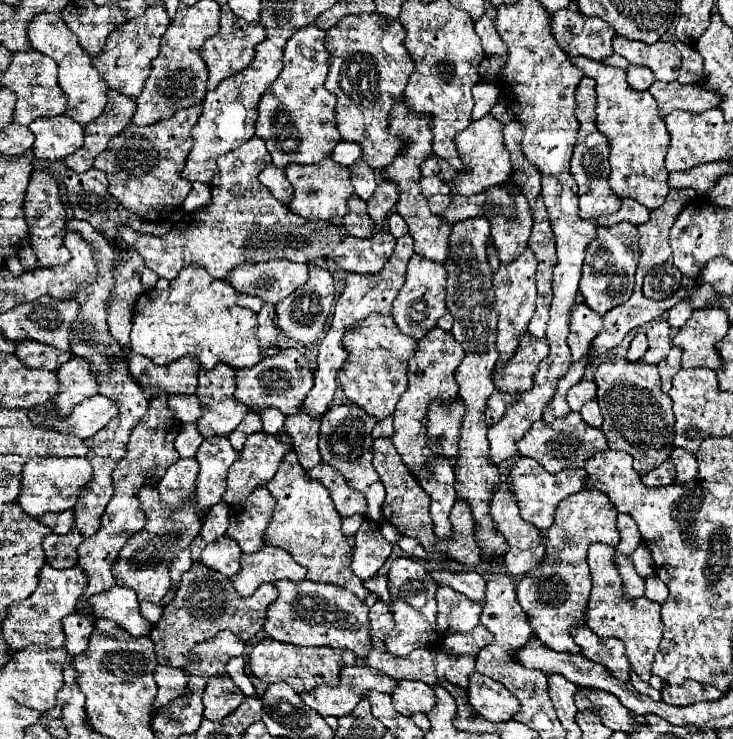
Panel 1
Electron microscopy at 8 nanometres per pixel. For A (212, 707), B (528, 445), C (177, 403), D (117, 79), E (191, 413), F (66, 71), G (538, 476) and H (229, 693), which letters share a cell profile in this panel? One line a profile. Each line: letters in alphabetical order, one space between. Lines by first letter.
A H
B
C E
D
F
G

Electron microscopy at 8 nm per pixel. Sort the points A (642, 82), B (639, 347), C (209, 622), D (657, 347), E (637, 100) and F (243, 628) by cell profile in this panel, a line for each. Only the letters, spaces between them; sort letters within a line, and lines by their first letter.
A
B
C F
D
E

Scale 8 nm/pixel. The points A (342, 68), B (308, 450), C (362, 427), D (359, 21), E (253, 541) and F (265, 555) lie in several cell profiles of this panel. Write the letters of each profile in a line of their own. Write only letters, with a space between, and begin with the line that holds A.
A D
B
C
E
F

